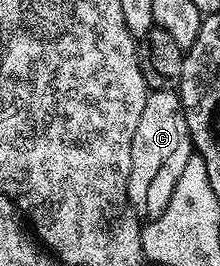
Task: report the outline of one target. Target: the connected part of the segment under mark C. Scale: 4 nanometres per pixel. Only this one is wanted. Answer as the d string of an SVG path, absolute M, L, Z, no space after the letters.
M177 90L150 91L144 101L144 113L140 113L140 122L136 125L136 137L132 137L132 169L126 190L130 208L139 220L155 219L168 209L172 189L176 189L176 181L180 181L180 173L184 173L184 165L188 165L195 151L182 96Z

